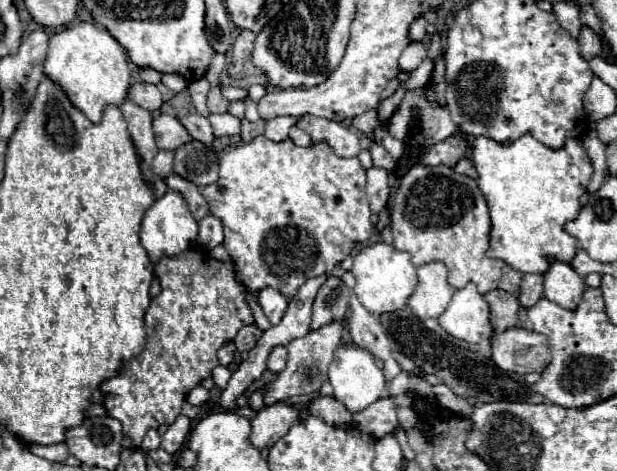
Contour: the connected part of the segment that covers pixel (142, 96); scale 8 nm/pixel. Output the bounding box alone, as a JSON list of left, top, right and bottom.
[127,83,163,111]

